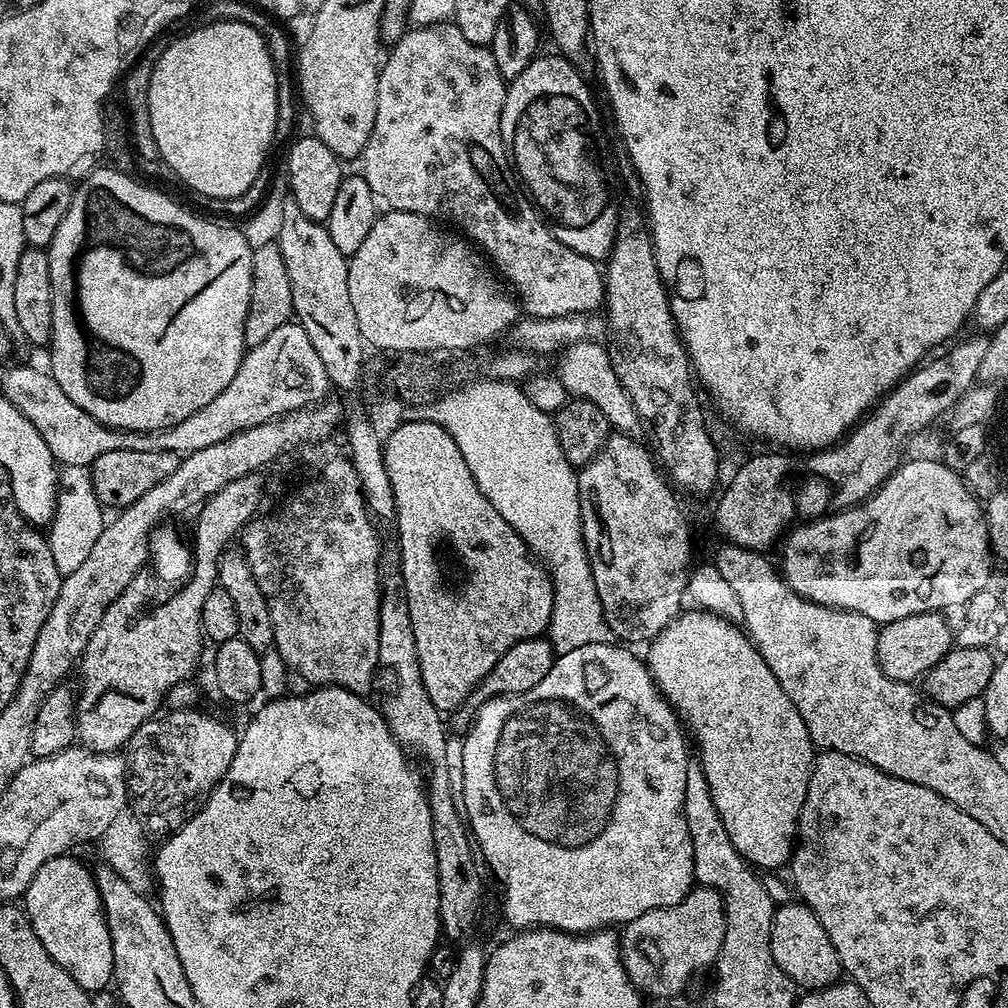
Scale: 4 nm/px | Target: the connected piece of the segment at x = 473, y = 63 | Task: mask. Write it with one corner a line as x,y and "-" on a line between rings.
445,22
409,27
404,35
391,45
391,48
392,53
389,56
387,53
386,59
380,65
374,130
370,134
362,153
362,161
364,160
362,175
364,181
370,186
370,190
375,194
377,201
384,203
385,200
388,203
387,207
397,212
413,212
419,216
427,216
433,222
443,222
445,225
453,224
453,226
448,225
453,229
461,228
461,230
456,230
463,233
477,249
482,250
483,255
490,261
491,267
510,285
519,307
523,311
525,308
528,311
525,313
529,317
541,320
542,318
577,316
583,312
595,313
605,303
605,284
601,265
597,261
570,250
570,246
566,246
562,242
558,242
558,238
554,238
554,234
534,207
531,199
522,191
521,185
510,167
510,157
500,133
500,115
508,89
504,75
498,70
498,62
494,62
491,47
469,42
462,35
462,30
458,30
455,22

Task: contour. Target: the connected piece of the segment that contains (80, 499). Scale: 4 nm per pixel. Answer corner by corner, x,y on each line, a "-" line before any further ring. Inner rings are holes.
68,467
61,471
58,478
63,490
56,497
55,514
48,526
47,538
54,564
60,574
65,576
77,570
87,559
98,536
106,525
104,510
94,494
92,473
89,467
-
64,489
66,490
64,494

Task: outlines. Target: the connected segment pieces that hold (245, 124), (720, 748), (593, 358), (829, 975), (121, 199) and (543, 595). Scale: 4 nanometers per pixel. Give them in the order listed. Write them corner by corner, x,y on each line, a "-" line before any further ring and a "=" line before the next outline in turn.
212,20
201,28
196,28
193,32
188,32
185,36
173,39
166,46
162,58
154,66
154,75
150,78
150,126
154,130
154,142
159,159
165,160
170,167
176,171
176,176
184,184
189,184
196,192
201,192
204,196
213,196
216,200
232,200
235,196
240,196
256,179
260,176
260,167
264,164
264,159
268,156
268,147
272,144
272,136
277,135
276,131
276,111
278,110
278,94
276,93
276,71
272,65
272,59
268,53
266,42
254,26
234,22
233,20
=
681,611
680,615
675,616
647,645
648,656
646,655
646,663
648,673
652,675
652,681
656,683
656,689
663,694
668,705
672,707
673,712
682,721
683,727
691,735
692,732
696,735
694,748
695,751
696,748
700,751
698,763
706,774
706,786
710,786
710,798
714,798
714,806
718,806
718,814
726,826
726,834
730,834
730,842
734,842
738,854
757,869
780,870
776,868
782,867
783,864
785,867
791,861
792,849
796,842
796,823
800,820
802,802
806,798
806,790
810,782
810,774
812,773
812,762
814,759
812,739
806,730
806,722
802,722
802,714
798,714
798,706
794,706
794,702
790,702
790,694
786,694
786,690
780,685
778,678
774,678
770,666
766,666
762,654
756,649
747,631
739,623
725,620
723,616
715,611
691,611
=
587,340
567,344
564,348
559,349
556,358
554,375
560,379
568,393
581,400
594,402
594,406
598,406
598,410
602,410
609,425
617,433
636,434
636,431
642,427
642,421
629,394
623,389
622,382
618,380
617,374
614,374
609,349
603,343
=
789,902
777,907
772,919
770,950
774,954
774,962
778,962
781,970
801,989
825,988
841,979
838,954
818,918
803,902
=
97,166
72,189
70,210
66,218
62,218
62,226
58,226
52,243
46,249
54,294
50,371
58,386
66,390
66,398
82,406
82,410
86,410
90,418
122,432
156,432
159,428
174,426
190,418
190,414
202,410
202,406
206,406
206,402
213,398
218,398
218,394
222,394
222,390
230,386
230,378
238,374
238,366
246,351
244,323
250,306
253,245
249,237
247,240
238,229
215,224
212,220
203,220
190,209
183,208
178,201
171,200
166,193
139,184
136,178
135,175
119,172
111,166
=
433,420
404,421
385,442
383,459
396,503
394,532
400,535
400,572
405,580
422,686
440,713
452,714
479,689
502,654
518,642
547,633
554,606
552,579
530,555
514,526
478,490
462,450
442,426

